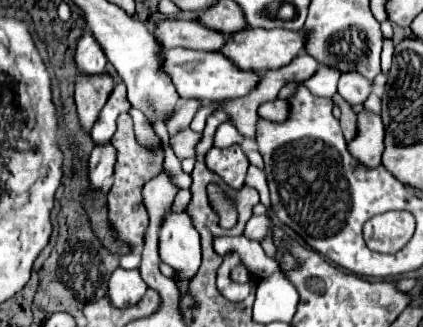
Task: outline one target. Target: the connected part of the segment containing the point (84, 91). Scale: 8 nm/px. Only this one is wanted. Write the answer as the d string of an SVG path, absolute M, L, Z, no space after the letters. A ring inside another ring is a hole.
M108 74L76 76L76 92L74 92L76 112L78 112L78 122L86 134L90 134L110 92L112 92L112 78Z

